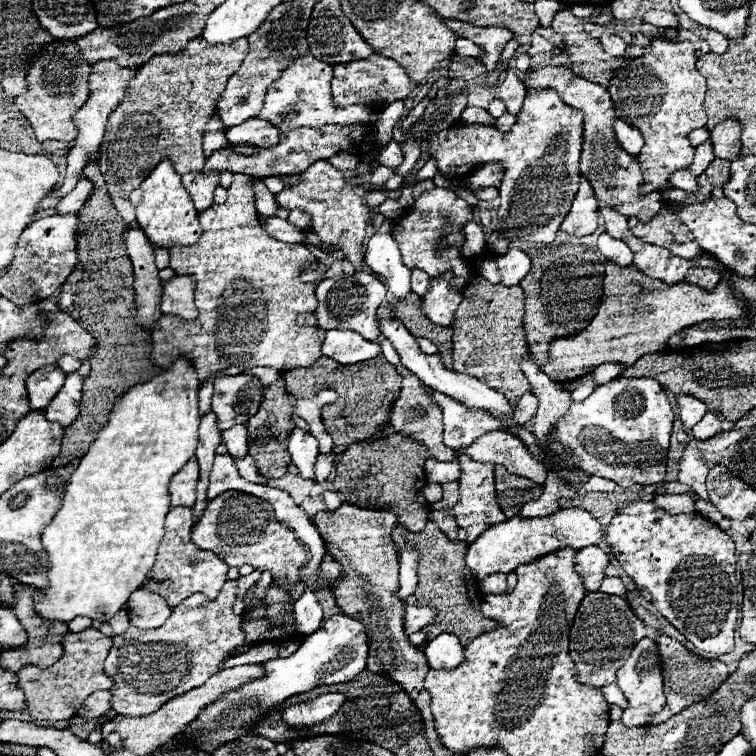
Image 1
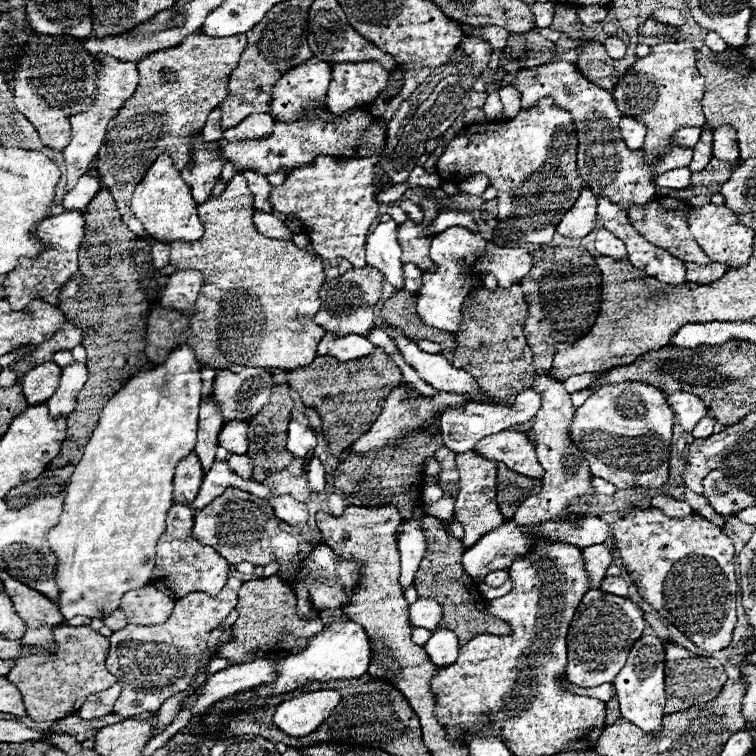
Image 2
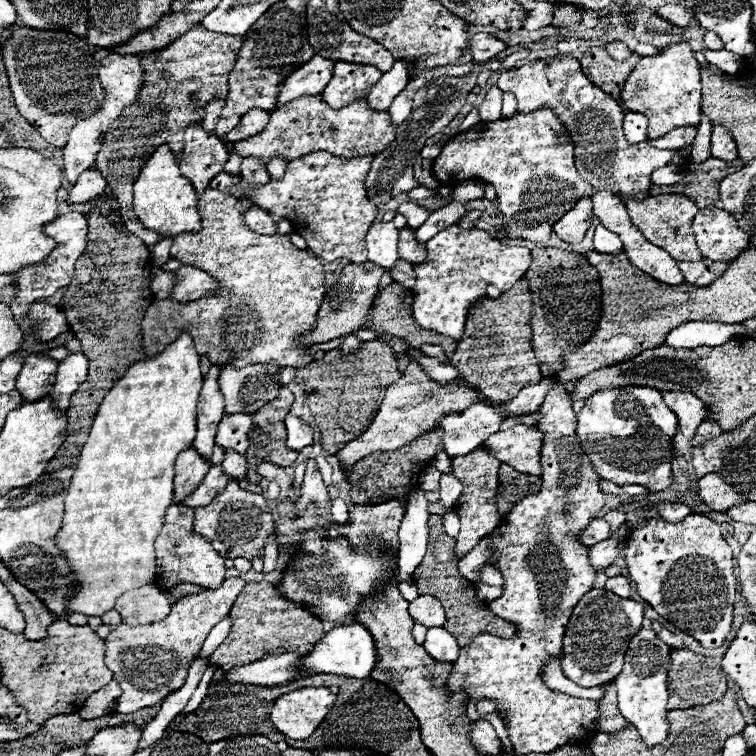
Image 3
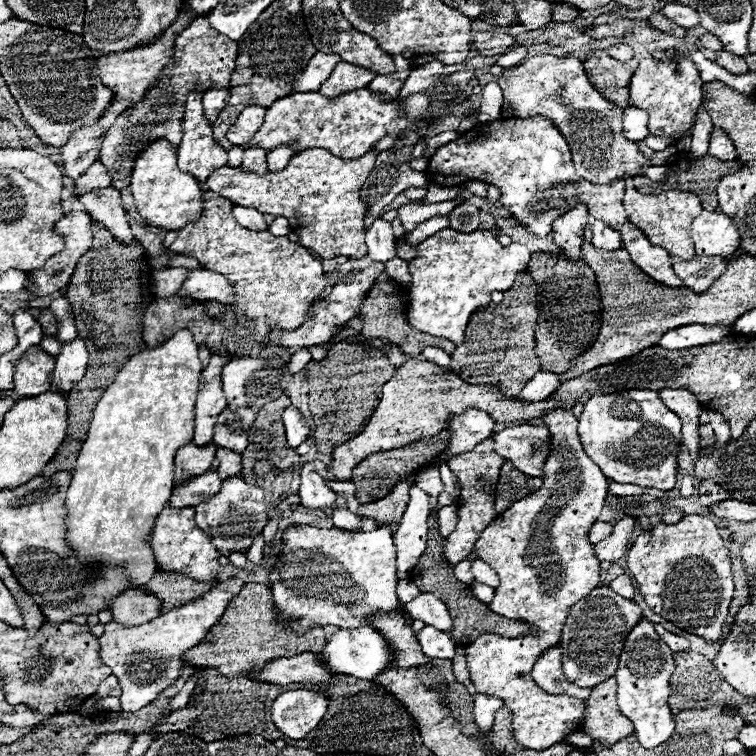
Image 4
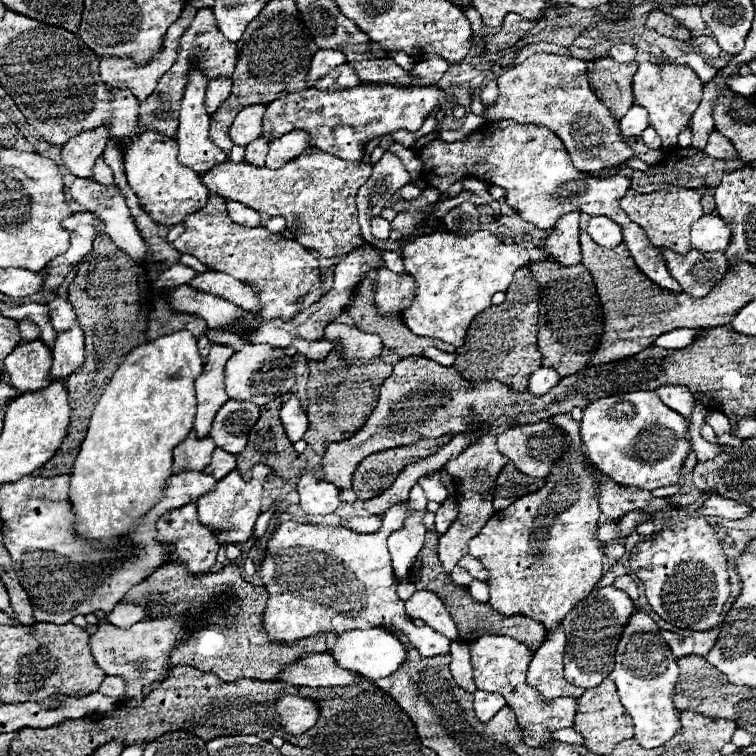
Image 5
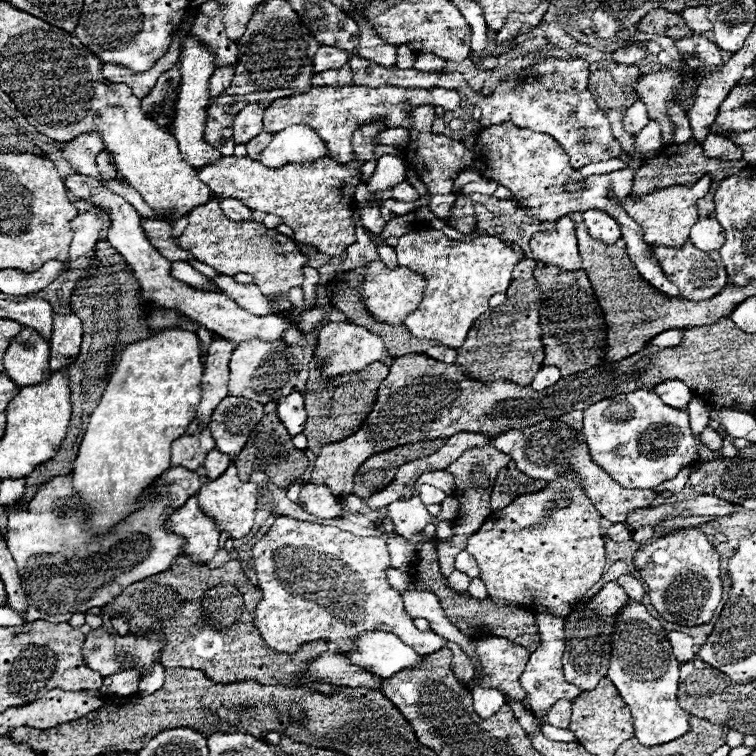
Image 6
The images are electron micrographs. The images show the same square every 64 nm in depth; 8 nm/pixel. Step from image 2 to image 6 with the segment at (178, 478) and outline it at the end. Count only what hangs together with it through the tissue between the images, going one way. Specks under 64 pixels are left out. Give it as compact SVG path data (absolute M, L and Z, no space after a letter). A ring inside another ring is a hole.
M194 420L186 434L172 442L172 466L186 466L188 470L198 470L204 464L206 454L214 450L214 438L208 428L200 430Z

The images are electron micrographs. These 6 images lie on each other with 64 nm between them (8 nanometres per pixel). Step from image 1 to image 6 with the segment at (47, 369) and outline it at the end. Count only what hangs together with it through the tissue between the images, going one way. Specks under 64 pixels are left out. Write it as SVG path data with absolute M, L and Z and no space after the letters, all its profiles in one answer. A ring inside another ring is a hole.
M22 328L22 332L10 342L10 348L6 350L4 372L18 388L34 386L46 382L46 376L50 376L48 358L50 358L48 342L36 330Z

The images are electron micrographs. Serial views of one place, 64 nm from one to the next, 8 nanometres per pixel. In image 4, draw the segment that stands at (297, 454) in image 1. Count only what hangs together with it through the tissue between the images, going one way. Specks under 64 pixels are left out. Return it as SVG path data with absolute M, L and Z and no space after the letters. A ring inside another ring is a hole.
M294 406L284 410L282 420L284 420L284 426L286 426L286 438L288 438L290 448L296 448L310 438L312 426L306 422L306 418Z

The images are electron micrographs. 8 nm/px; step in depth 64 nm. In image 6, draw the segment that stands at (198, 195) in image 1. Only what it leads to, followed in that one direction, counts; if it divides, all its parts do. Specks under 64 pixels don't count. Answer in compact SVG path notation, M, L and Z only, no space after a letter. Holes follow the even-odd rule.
M192 36L184 38L182 44L182 56L180 56L180 66L182 66L182 84L180 84L180 94L176 102L176 120L174 120L174 136L180 144L180 154L182 158L196 170L204 168L206 164L222 158L218 150L214 150L206 138L204 138L204 128L206 128L206 108L210 100L208 92L208 82L214 72L214 56Z

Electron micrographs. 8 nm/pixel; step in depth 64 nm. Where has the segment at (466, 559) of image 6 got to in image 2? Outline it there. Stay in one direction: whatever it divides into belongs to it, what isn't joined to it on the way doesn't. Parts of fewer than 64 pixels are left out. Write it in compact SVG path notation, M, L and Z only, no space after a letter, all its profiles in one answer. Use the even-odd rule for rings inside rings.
M496 570L496 572L492 572L492 574L488 574L488 576L484 578L484 584L492 586L492 588L498 588L498 586L502 586L506 580L508 580L508 572L506 572L506 570Z

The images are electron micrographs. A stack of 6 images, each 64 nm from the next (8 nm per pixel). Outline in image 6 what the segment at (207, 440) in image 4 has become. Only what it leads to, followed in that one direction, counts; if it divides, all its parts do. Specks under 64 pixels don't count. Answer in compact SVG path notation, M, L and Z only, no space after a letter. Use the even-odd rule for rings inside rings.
M214 338L210 344L210 350L206 354L206 364L204 364L204 376L200 382L202 400L200 400L198 416L196 416L202 428L208 428L214 406L218 406L222 398L228 396L228 390L226 390L228 362L230 362L230 354L234 352L234 348L236 344L224 338Z

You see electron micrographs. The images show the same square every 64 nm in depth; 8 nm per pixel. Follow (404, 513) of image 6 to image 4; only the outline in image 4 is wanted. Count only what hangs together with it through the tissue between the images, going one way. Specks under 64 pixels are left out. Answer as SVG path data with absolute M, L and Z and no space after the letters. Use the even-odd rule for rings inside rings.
M292 526L284 532L284 548L278 562L270 570L270 588L276 608L284 612L284 618L292 620L296 632L306 632L314 626L354 628L366 626L368 616L376 610L392 612L400 606L396 598L396 550L392 544L390 528L378 528L374 532L348 532L342 528L318 530L314 526ZM426 626L420 632L418 642L420 642L424 654L430 656L430 658L448 658L448 660L452 660L456 656L456 642L452 640L452 636L448 632L442 632L438 628Z

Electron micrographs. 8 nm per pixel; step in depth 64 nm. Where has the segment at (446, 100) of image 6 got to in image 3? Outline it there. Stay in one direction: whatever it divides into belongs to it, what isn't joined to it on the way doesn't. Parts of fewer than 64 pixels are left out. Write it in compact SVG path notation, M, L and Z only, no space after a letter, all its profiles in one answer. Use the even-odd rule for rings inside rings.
M302 96L282 108L272 110L270 124L262 134L236 142L228 146L228 150L230 154L238 154L242 158L258 158L264 166L268 166L274 156L282 156L286 162L292 162L320 150L340 158L376 156L390 146L394 136L396 130L390 126L390 114L378 114L376 110L370 110L366 100L356 100L340 110L332 110L322 100L322 96Z

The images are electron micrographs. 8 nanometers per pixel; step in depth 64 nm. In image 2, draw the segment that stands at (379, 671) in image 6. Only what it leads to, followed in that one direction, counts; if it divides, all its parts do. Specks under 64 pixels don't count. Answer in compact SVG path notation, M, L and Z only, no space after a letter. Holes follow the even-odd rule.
M334 616L330 626L316 636L312 636L306 644L306 648L298 654L286 656L282 662L276 664L276 680L270 684L262 684L254 688L252 698L268 698L268 696L280 696L294 692L298 688L304 688L310 682L328 682L328 680L350 680L360 678L366 674L370 664L370 641L366 631L362 627L356 632L356 622L344 616Z

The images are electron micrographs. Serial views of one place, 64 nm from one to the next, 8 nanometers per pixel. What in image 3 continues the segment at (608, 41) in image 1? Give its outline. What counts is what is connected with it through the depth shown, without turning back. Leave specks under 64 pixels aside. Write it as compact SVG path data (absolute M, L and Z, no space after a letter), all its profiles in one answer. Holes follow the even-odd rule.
M610 42L608 46L606 46L606 50L608 50L608 54L614 58L614 60L626 60L632 52L630 52L630 48L624 44L624 42Z

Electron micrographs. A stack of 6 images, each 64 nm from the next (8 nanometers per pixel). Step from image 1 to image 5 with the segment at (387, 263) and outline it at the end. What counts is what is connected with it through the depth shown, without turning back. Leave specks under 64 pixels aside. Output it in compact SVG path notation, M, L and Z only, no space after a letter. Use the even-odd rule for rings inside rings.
M374 218L372 220L372 236L374 240L380 240L380 242L386 242L388 236L390 236L390 222L384 220L384 218Z

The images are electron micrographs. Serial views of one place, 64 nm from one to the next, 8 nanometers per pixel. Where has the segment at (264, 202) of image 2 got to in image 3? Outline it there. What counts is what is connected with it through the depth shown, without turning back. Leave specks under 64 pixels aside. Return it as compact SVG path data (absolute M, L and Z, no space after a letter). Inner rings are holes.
M244 158L244 160L242 160L240 174L242 174L242 178L244 178L246 182L250 182L252 186L262 186L262 184L266 184L266 182L270 180L266 168L264 168L256 158Z

